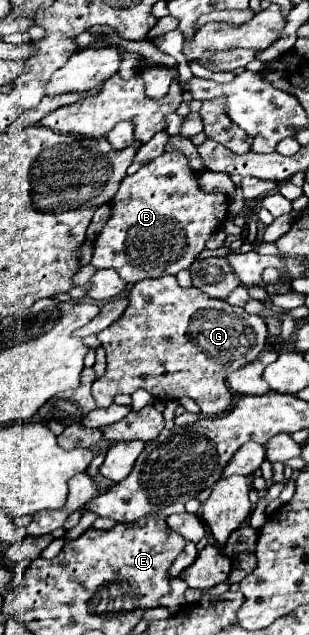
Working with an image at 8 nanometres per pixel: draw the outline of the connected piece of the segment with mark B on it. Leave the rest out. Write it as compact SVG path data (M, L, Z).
M177 150L165 152L135 174L125 176L111 200L111 218L93 244L89 264L97 270L117 270L127 284L177 274L179 270L189 268L205 250L213 232L225 222L229 206L225 194L207 194L197 182L197 172L189 168L187 156Z

